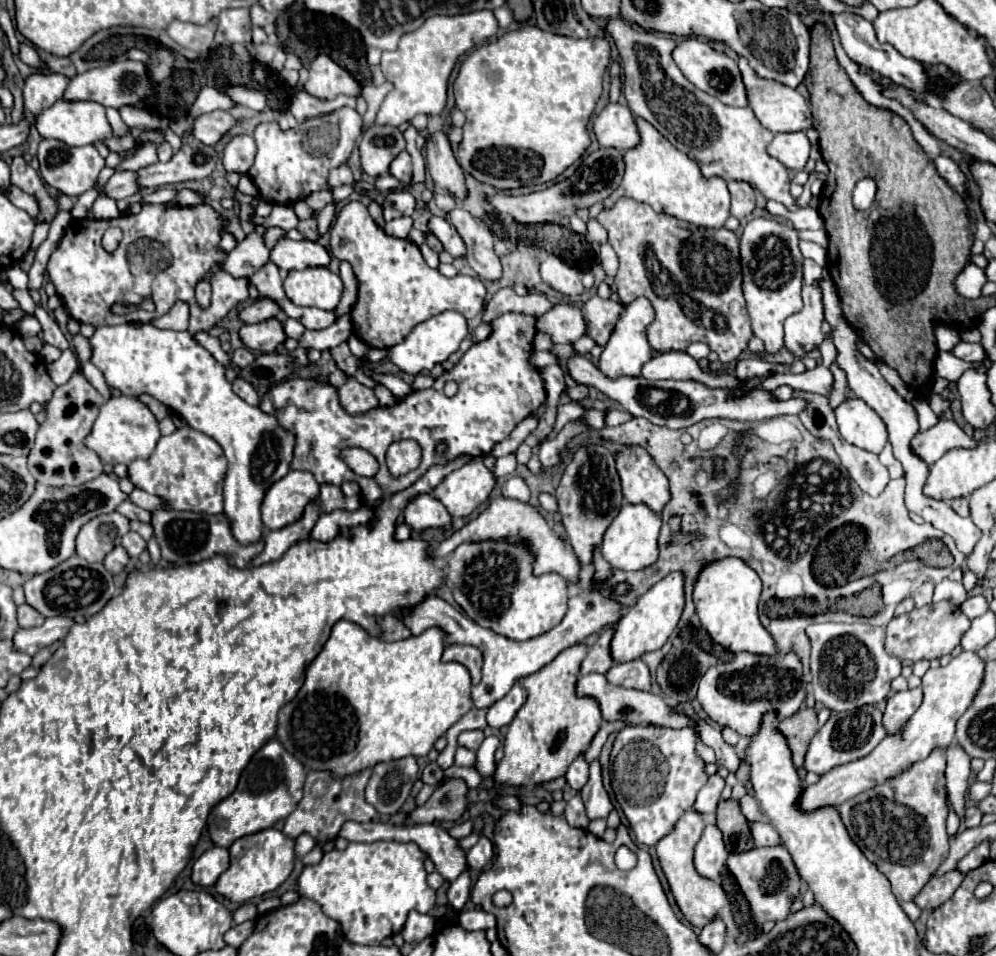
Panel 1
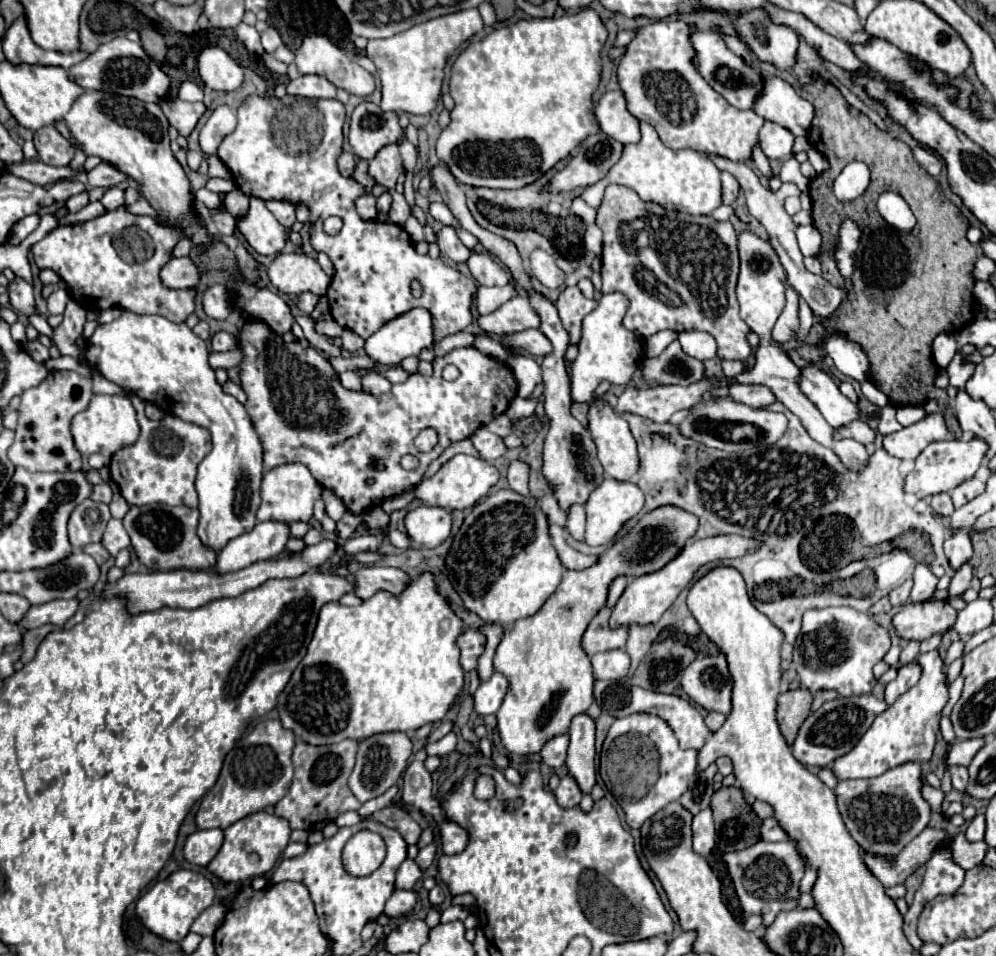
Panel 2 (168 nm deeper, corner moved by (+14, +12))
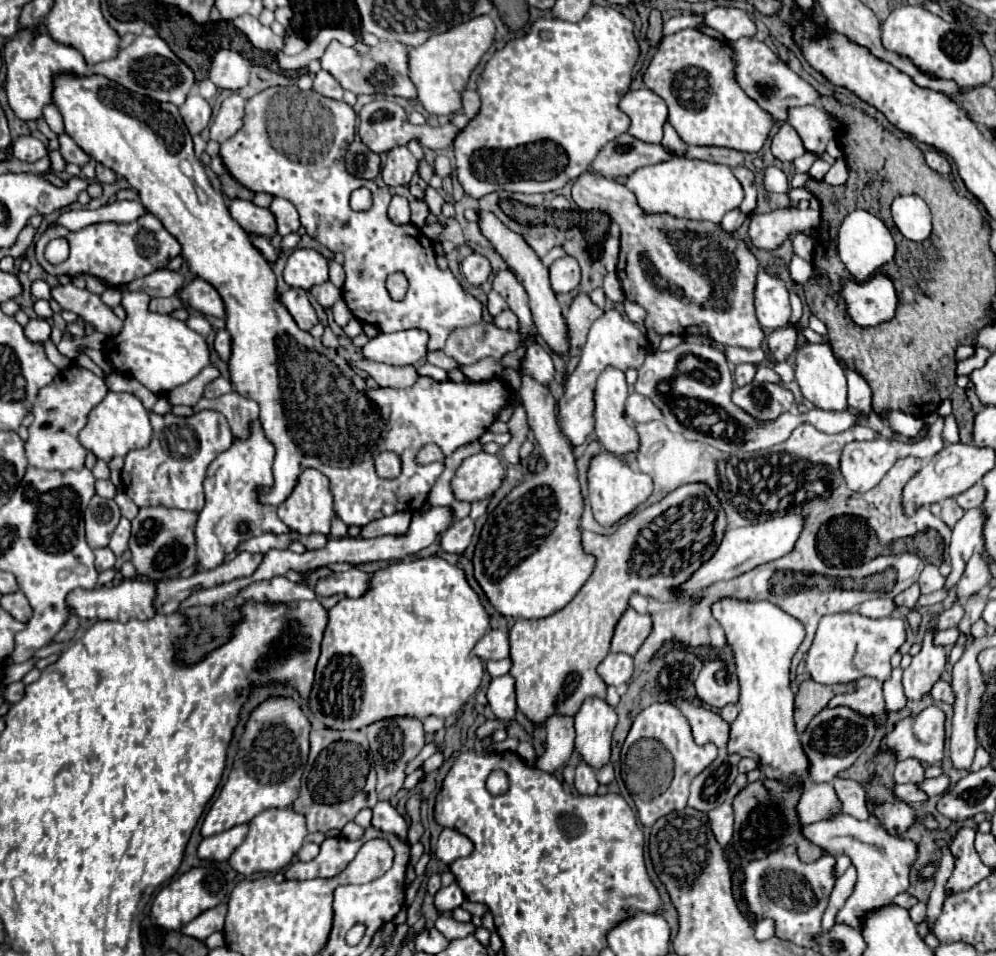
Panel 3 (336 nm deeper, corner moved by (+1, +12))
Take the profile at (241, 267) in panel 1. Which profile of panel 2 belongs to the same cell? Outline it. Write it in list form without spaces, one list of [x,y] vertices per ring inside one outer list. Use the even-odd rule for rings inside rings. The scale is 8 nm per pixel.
[[[174,258],[160,270],[160,280],[166,288],[192,288],[198,282],[198,268],[190,258]]]

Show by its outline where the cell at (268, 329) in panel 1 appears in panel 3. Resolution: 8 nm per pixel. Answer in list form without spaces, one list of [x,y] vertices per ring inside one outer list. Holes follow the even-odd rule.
[[[289,288],[287,292],[279,294],[279,302],[289,310],[289,314],[293,316],[293,320],[297,322],[297,326],[301,330],[311,330],[313,324],[319,322],[317,314],[315,314],[315,308],[311,306],[305,290]]]

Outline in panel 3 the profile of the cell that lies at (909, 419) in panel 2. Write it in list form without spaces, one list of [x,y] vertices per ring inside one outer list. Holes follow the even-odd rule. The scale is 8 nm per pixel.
[[[945,416],[942,436],[946,443],[953,444],[959,442],[957,424],[955,424],[955,418],[953,418],[953,416]]]

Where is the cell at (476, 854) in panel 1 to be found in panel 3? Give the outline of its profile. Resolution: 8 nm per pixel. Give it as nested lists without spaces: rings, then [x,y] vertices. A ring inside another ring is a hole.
[[[443,828],[439,842],[437,842],[437,856],[445,864],[451,864],[457,858],[469,856],[471,852],[473,852],[473,842],[465,834],[461,834],[453,828]]]

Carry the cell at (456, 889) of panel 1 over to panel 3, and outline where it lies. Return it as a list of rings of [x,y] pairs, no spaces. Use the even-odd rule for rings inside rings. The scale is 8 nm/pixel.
[[[453,882],[451,886],[447,888],[441,888],[437,894],[435,894],[435,908],[439,912],[449,912],[449,910],[455,910],[463,904],[465,900],[465,894],[461,892],[461,888]]]

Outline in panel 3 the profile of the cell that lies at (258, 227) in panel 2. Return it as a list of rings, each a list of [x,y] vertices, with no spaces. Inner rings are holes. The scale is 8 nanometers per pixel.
[[[231,200],[229,212],[249,234],[259,234],[265,238],[277,234],[277,220],[269,208],[259,208],[247,200]]]

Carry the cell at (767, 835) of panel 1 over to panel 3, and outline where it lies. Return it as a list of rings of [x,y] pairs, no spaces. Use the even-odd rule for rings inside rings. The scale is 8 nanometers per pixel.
[[[839,814],[833,820],[825,822],[813,822],[801,826],[803,838],[807,838],[811,844],[823,848],[829,856],[847,854],[851,858],[851,864],[857,868],[857,884],[853,894],[847,898],[845,906],[837,912],[837,922],[845,922],[853,928],[859,928],[861,914],[879,906],[885,906],[893,902],[893,898],[909,888],[909,872],[913,862],[919,856],[919,846],[913,840],[905,838],[893,838],[889,836],[877,820],[869,818],[865,822],[849,816]]]

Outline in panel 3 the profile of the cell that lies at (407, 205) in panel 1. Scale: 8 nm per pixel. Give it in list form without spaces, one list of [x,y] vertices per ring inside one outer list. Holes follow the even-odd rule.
[[[393,196],[389,204],[389,218],[395,224],[409,224],[409,202],[403,196]]]

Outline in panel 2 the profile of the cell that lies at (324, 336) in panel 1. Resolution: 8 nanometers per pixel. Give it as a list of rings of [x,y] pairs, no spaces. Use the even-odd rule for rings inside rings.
[[[320,320],[320,322],[316,322],[316,332],[318,334],[324,334],[328,338],[336,338],[336,336],[342,334],[342,328],[334,320],[328,320],[328,322]]]

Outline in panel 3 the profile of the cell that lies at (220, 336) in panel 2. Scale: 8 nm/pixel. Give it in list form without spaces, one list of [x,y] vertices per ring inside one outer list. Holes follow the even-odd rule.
[[[219,330],[215,336],[215,350],[219,354],[221,360],[229,360],[231,358],[231,336],[227,330]]]

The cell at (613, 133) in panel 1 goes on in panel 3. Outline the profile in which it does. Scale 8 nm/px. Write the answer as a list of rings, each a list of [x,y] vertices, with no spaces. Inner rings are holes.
[[[647,88],[629,90],[621,102],[619,110],[631,118],[629,134],[647,144],[659,144],[663,138],[663,124],[667,120],[665,102]]]

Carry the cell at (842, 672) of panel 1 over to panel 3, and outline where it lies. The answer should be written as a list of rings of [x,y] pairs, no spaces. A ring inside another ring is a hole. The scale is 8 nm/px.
[[[839,612],[823,616],[815,634],[815,640],[807,652],[807,672],[819,684],[849,684],[861,676],[877,678],[879,682],[889,680],[891,676],[891,656],[905,642],[905,622],[899,618],[867,618],[859,612]]]

